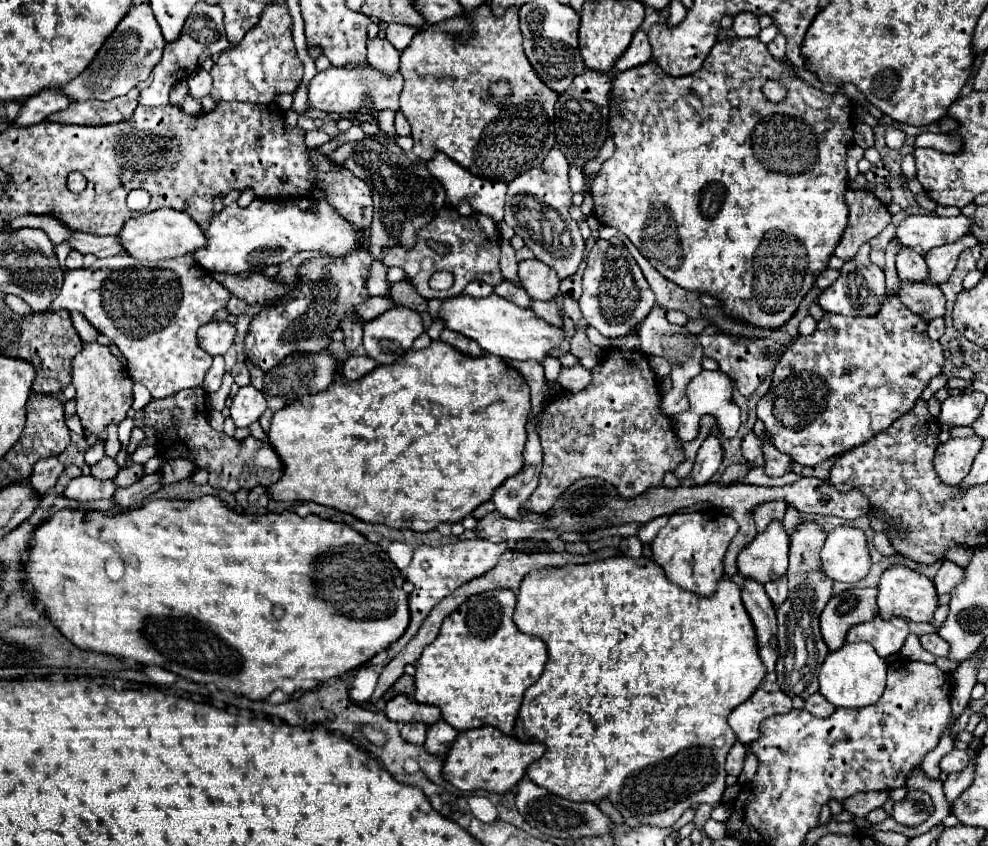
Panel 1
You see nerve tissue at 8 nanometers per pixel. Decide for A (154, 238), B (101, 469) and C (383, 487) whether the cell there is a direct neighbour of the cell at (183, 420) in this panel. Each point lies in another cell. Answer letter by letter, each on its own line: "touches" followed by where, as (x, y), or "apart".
A: apart
B: apart
C: touches (282, 463)

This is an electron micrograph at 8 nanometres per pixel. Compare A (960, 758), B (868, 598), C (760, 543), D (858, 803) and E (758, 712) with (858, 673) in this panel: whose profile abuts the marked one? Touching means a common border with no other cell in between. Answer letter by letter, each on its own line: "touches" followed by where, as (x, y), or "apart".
A: apart
B: touches (838, 648)
C: apart
D: apart
E: apart

